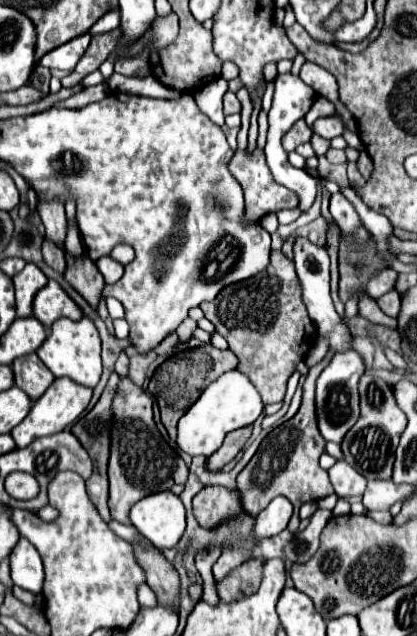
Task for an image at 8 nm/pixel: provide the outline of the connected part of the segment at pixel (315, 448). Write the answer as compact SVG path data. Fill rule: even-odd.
M325 356L317 366L309 368L307 380L303 384L303 402L299 412L277 426L259 446L251 462L241 470L237 476L237 492L241 498L241 506L245 514L255 518L275 496L285 496L293 504L293 514L288 523L287 529L290 532L297 532L297 514L303 502L307 500L319 500L329 494L333 494L329 474L319 466L319 456L325 452L325 440L317 428L317 418L315 418L315 380L319 372L325 368L325 364L331 360L331 356Z

